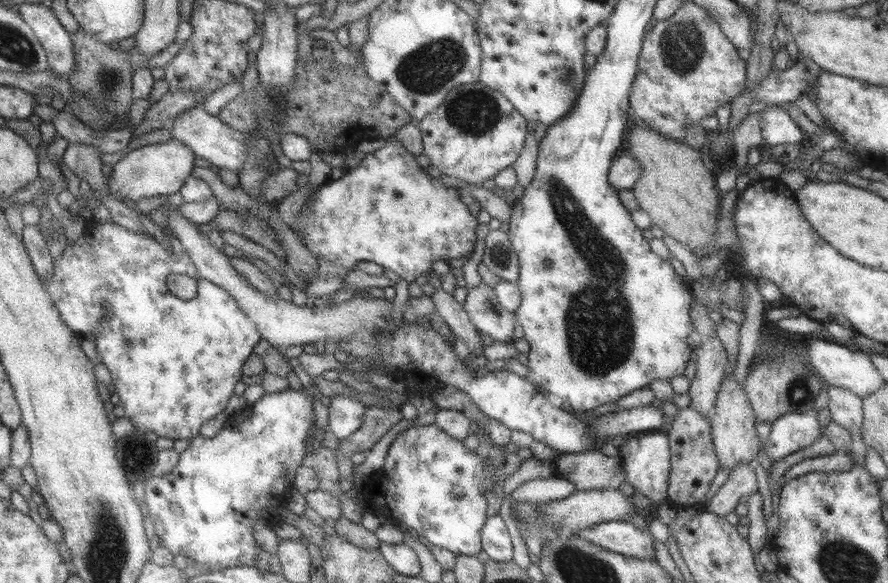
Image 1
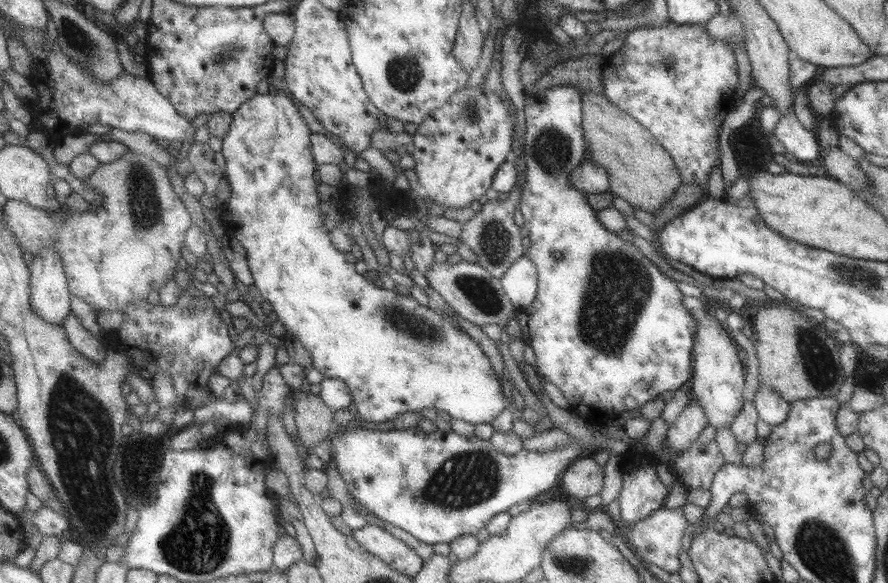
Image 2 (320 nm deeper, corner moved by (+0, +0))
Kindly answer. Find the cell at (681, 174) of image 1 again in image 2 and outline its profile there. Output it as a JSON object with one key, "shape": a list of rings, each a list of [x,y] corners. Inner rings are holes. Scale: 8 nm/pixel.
{"shape":[[[583,90],[580,98],[587,162],[605,169],[611,194],[626,200],[633,208],[649,213],[656,211],[681,184],[679,171],[669,154],[641,124],[614,106],[605,95]]]}

